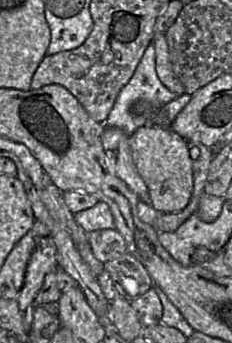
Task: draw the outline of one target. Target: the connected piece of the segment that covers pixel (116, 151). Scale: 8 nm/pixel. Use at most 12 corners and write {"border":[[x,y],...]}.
{"border":[[106,127],[102,146],[110,171],[141,202],[147,186],[132,159],[129,135]]}

